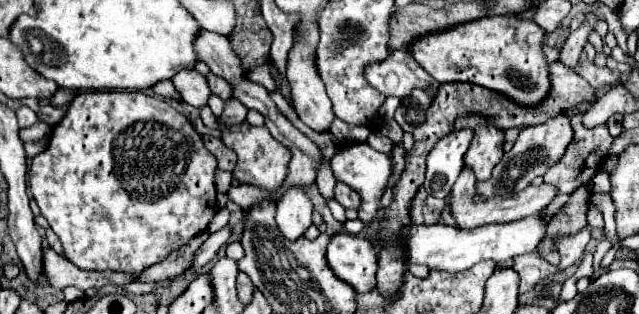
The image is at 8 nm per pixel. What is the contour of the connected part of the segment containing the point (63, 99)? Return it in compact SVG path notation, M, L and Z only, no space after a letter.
M58 90L56 94L54 94L54 98L50 100L50 104L52 106L66 106L66 104L70 104L72 102L72 98L76 96L76 90Z

